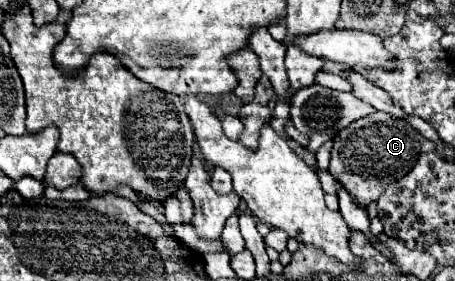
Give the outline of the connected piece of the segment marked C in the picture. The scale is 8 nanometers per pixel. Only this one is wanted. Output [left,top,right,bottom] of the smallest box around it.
[330,112,436,208]

